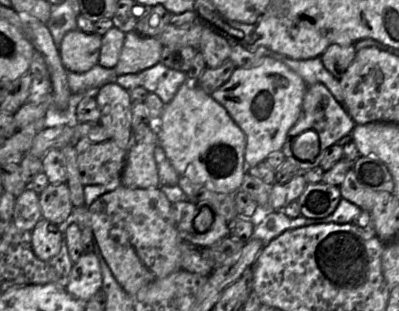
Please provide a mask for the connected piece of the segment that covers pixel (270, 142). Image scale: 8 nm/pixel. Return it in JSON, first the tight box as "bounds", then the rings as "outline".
{"bounds":[211,56,307,169],"outline":[[[266,56],[252,67],[237,67],[229,80],[211,94],[246,135],[247,169],[282,149],[288,131],[300,116],[307,87],[304,80],[284,63]]]}

